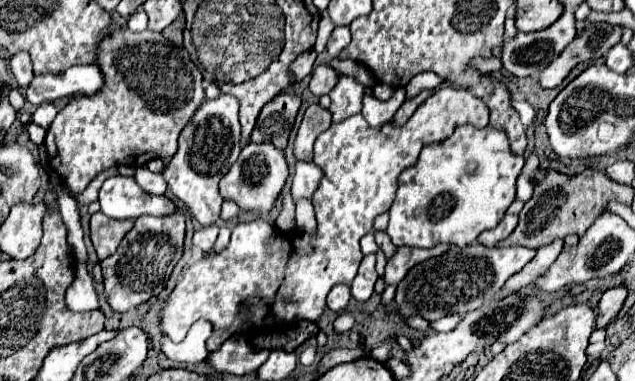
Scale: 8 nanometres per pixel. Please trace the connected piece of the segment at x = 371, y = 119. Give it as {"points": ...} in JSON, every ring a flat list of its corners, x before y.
{"points":[[366,89,366,95,364,95,364,109,362,109,362,115,366,119,366,123,370,127,376,127,376,125,382,125,382,123,390,123,390,119,394,117,394,113,398,111,398,107,406,101,406,93,404,89,396,89,396,93,392,95,392,99,388,101,380,101,372,95,370,89]]}

